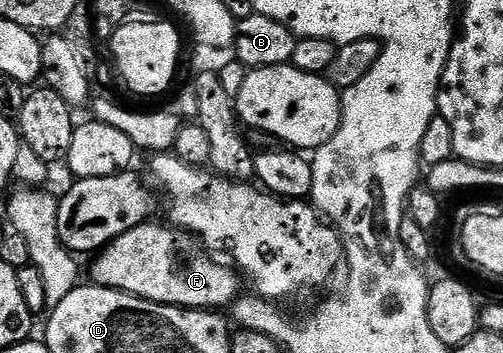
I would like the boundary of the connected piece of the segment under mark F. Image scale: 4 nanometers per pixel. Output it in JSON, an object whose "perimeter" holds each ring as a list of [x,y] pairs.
{"perimeter":[[[153,223],[138,225],[132,231],[110,242],[93,258],[93,261],[95,260],[93,284],[103,285],[106,289],[119,289],[121,293],[131,293],[134,297],[143,297],[145,301],[176,305],[179,309],[218,311],[229,306],[240,293],[239,274],[229,264],[221,265],[218,262],[221,260],[211,256],[191,234],[163,225],[153,225]]]}

